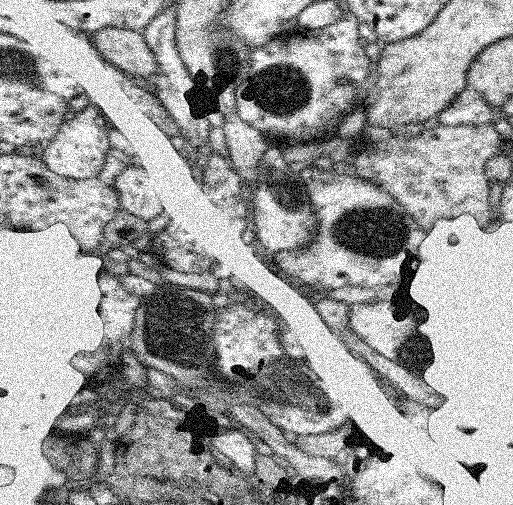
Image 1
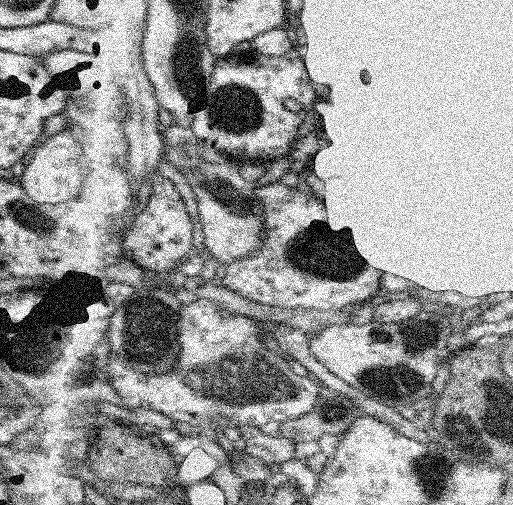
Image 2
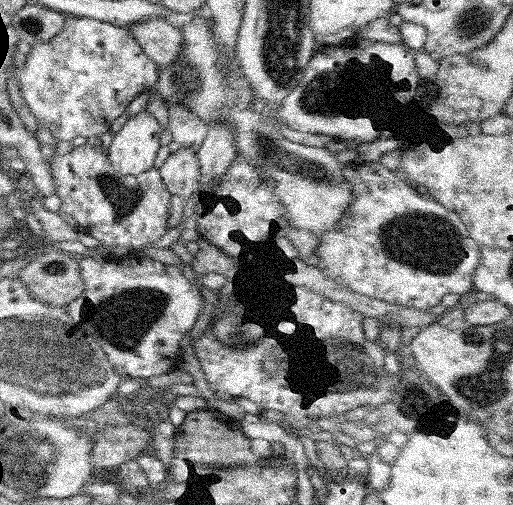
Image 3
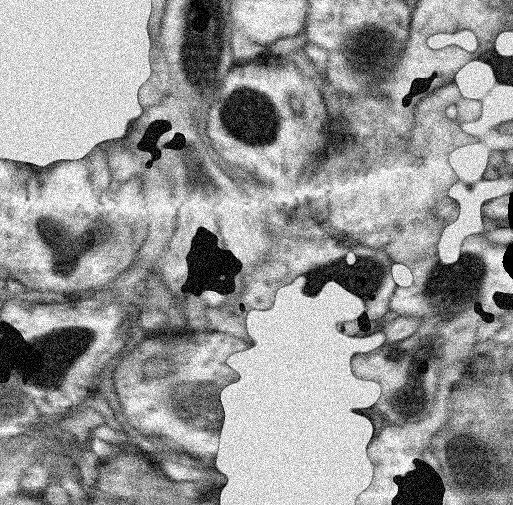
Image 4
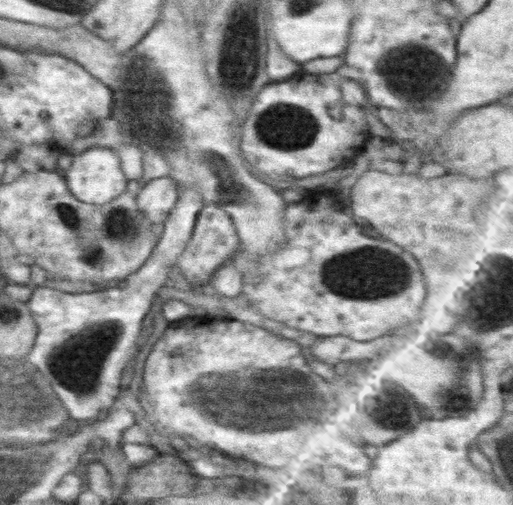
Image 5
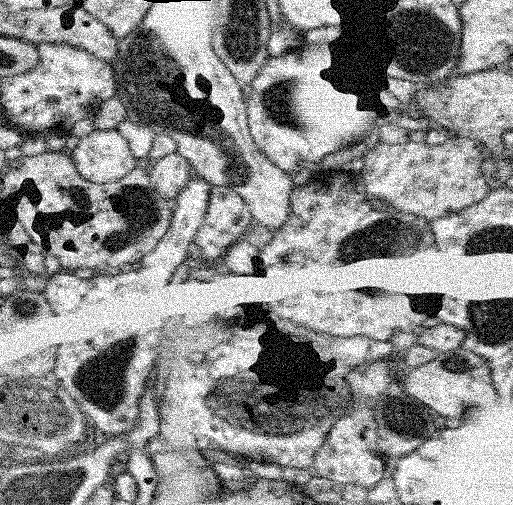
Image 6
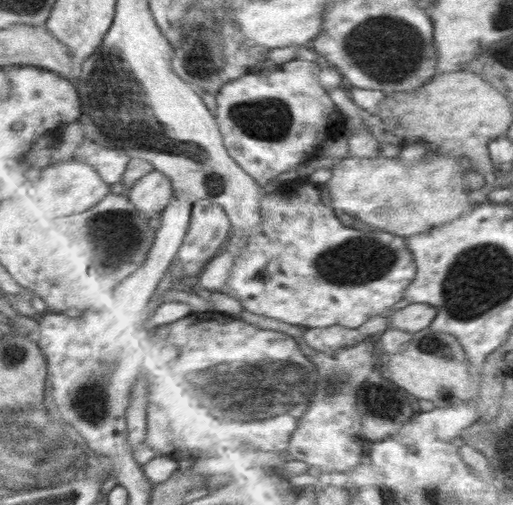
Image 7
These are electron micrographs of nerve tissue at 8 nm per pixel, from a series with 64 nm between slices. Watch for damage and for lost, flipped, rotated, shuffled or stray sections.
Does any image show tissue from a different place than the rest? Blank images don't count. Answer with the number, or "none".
none

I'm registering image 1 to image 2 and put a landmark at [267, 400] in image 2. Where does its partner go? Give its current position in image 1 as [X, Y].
[294, 408]

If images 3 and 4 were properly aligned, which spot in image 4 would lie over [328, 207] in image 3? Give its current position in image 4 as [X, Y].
[258, 257]

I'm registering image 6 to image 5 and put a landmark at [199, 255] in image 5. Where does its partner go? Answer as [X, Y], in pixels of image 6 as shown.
[213, 234]

